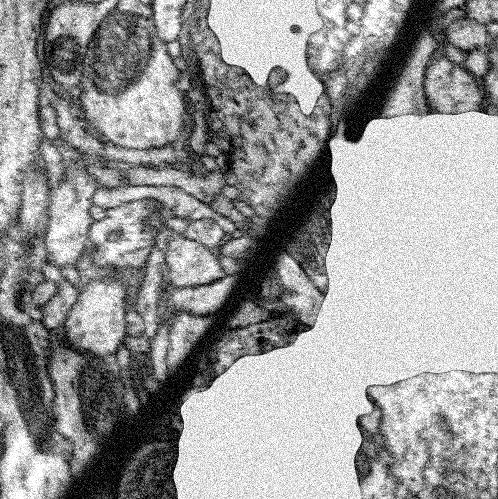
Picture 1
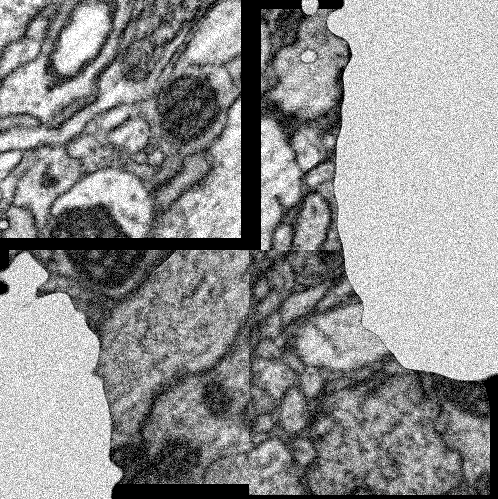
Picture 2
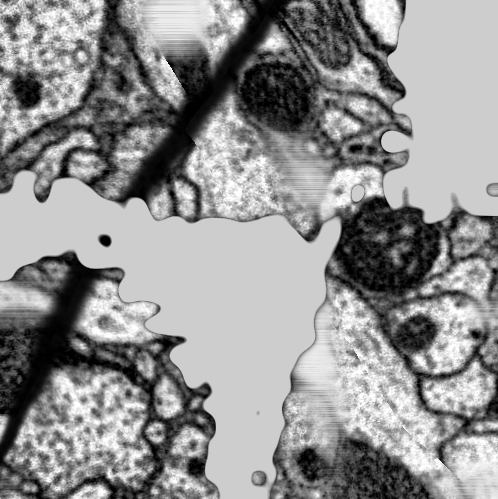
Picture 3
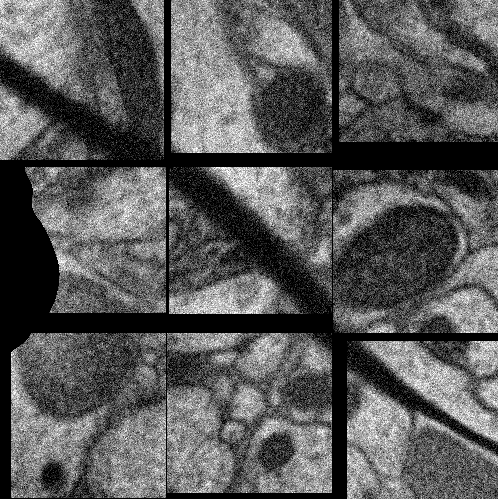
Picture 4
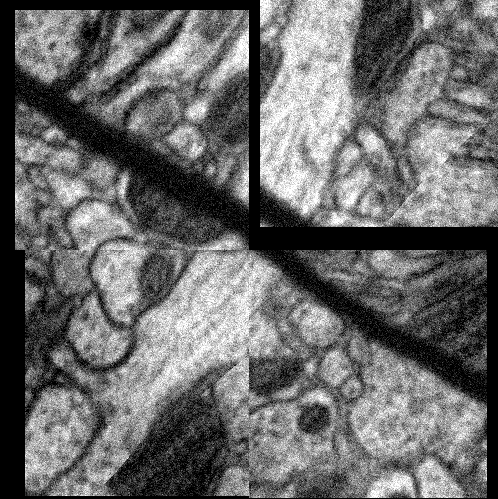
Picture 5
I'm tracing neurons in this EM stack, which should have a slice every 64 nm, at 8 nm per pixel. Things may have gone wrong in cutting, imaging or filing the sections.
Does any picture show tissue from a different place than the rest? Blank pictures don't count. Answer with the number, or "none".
1

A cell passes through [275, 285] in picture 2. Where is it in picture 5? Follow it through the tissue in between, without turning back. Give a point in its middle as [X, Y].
[370, 206]

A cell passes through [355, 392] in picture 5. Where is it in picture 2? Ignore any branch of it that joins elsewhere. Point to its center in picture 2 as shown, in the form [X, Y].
[302, 452]

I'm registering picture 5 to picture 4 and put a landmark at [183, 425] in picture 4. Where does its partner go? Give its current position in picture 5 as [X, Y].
[397, 370]

